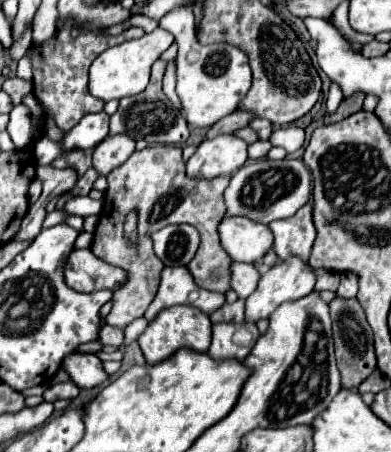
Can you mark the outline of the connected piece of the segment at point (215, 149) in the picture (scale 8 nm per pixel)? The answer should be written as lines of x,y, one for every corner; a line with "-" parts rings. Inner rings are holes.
223,134
199,144
197,152
187,160
187,176
199,180
231,176
245,162
247,144
233,134

